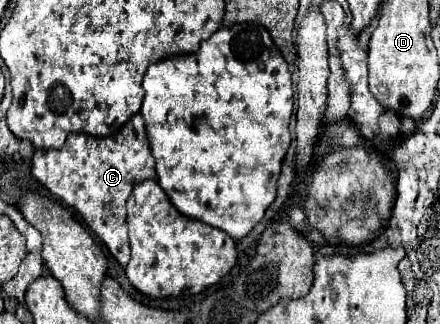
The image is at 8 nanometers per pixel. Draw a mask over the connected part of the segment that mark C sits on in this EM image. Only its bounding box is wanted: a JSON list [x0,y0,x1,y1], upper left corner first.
[33,113,155,267]

